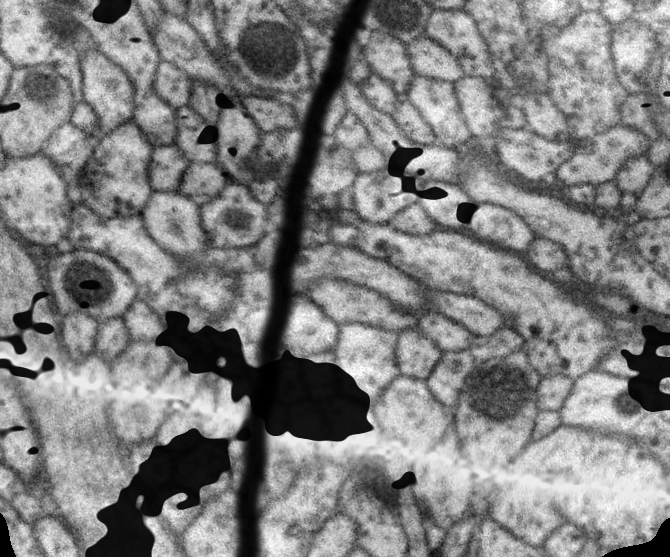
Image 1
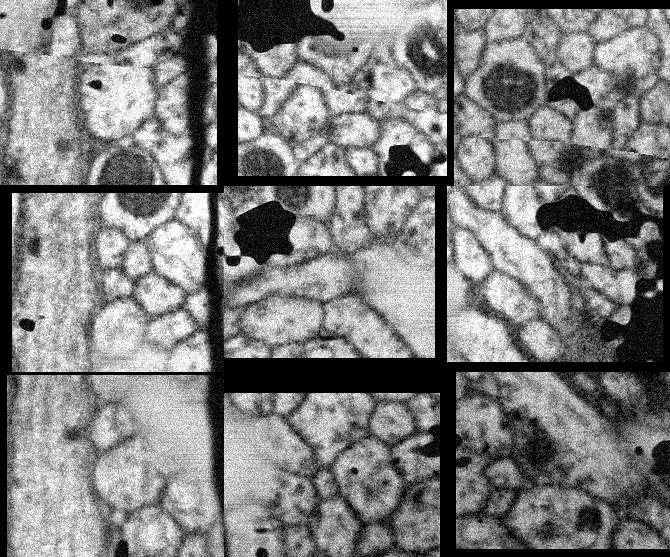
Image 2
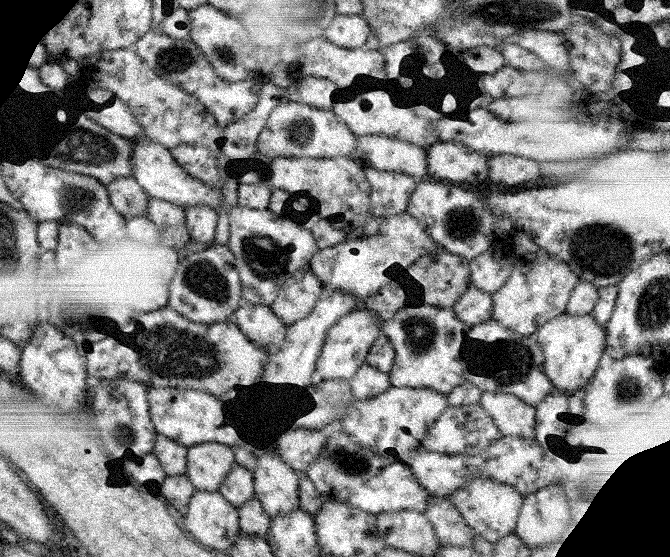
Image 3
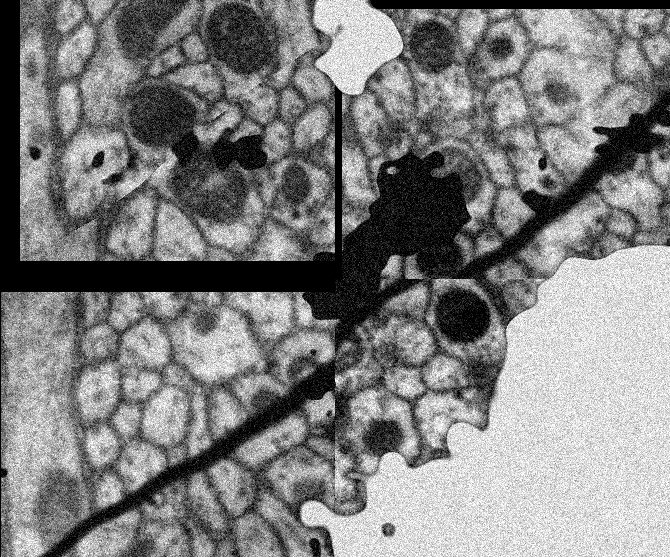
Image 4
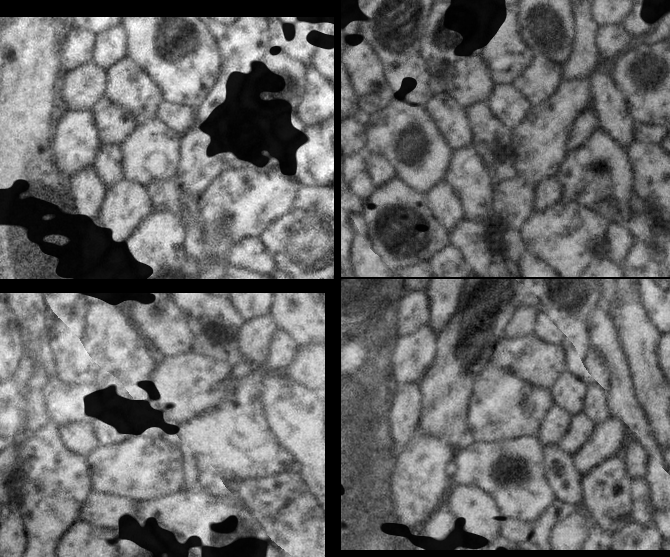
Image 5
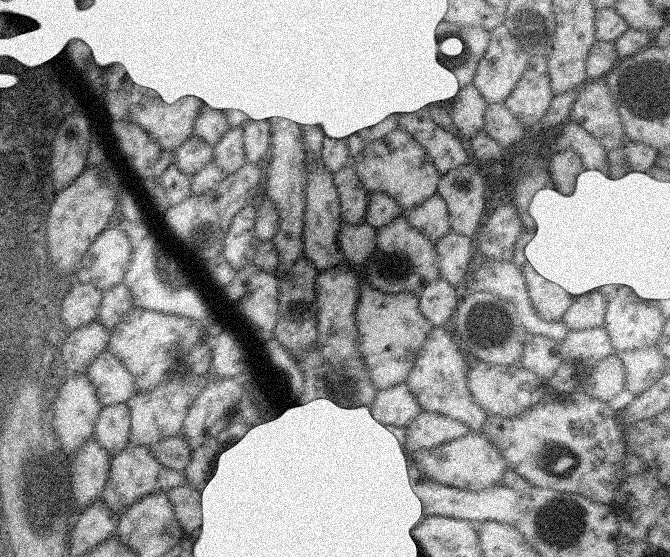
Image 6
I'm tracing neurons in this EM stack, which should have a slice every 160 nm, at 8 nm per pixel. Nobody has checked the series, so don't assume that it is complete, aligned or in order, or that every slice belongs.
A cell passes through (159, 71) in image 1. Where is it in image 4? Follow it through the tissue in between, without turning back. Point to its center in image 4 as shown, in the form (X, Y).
(310, 80)

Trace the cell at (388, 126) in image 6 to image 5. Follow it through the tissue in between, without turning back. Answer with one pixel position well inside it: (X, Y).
(364, 68)

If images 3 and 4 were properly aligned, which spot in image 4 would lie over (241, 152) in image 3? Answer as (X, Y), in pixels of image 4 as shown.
(402, 146)

